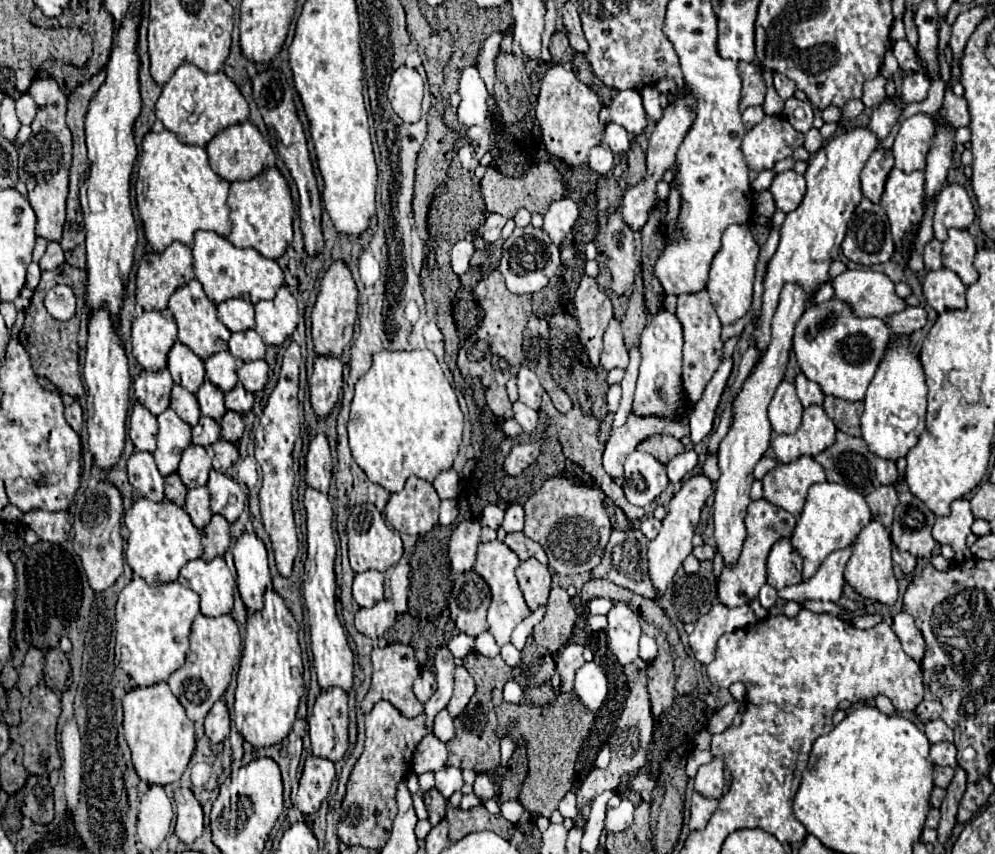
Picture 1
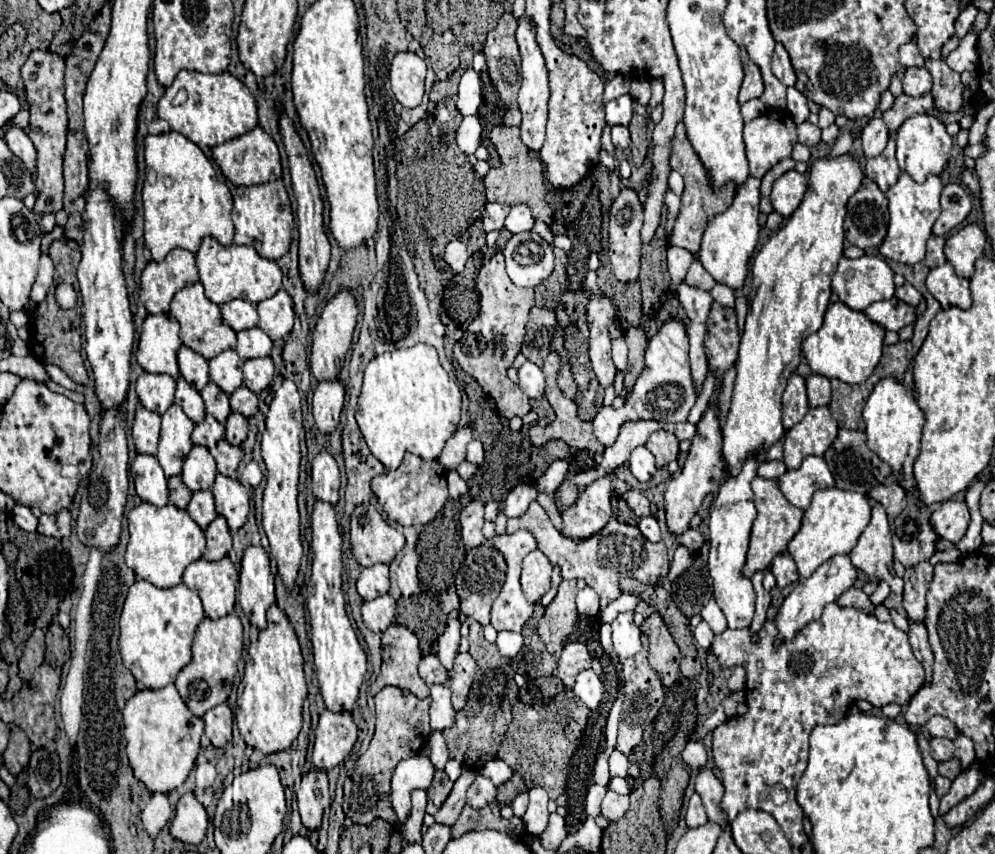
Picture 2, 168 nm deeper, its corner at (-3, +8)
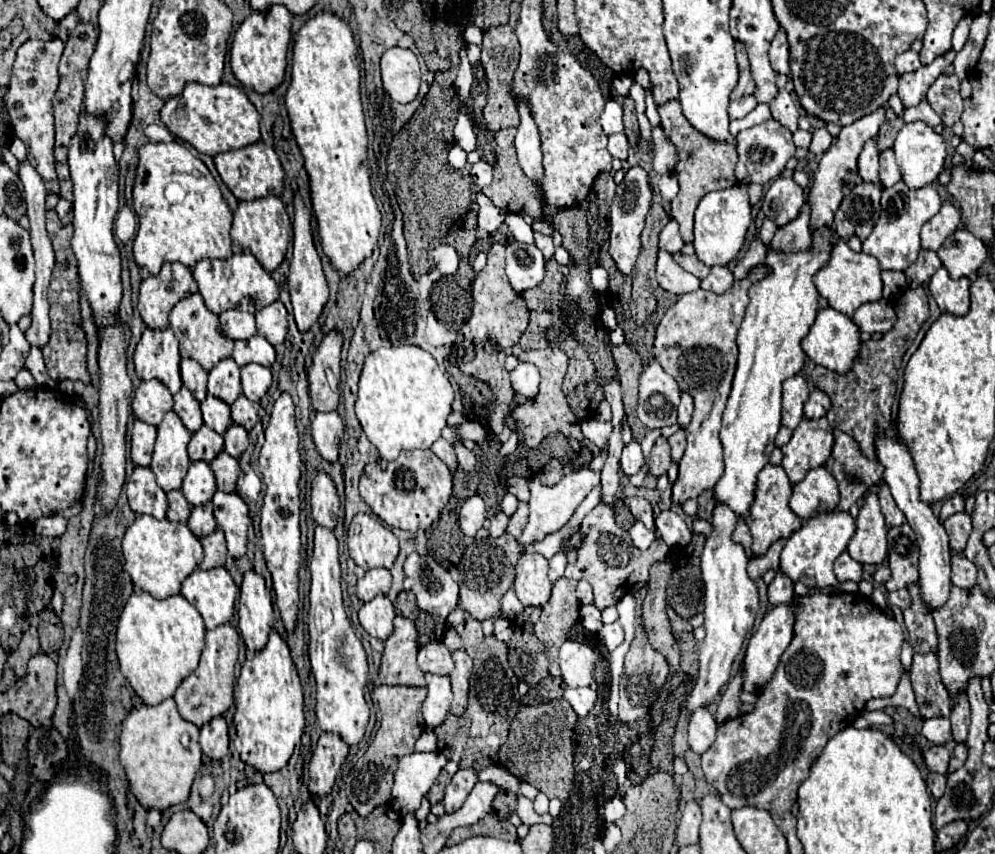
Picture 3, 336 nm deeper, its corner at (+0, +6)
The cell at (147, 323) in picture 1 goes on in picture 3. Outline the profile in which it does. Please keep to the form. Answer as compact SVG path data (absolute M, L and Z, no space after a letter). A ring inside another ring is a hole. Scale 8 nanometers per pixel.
M171 326L163 330L153 330L145 328L135 354L135 372L143 380L161 380L171 394L177 394L181 388L181 374L179 374L179 342L177 336L173 334Z

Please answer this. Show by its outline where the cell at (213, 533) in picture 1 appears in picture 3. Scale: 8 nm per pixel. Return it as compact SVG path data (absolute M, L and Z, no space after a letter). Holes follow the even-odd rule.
M217 528L209 536L203 536L201 544L203 544L203 552L205 552L205 558L201 562L203 570L209 570L213 566L223 566L225 564L227 546L225 546L225 534L223 534L221 528Z

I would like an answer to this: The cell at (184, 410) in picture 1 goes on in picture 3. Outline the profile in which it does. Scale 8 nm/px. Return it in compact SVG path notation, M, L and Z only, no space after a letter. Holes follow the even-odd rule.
M181 386L181 390L173 396L173 400L175 400L173 410L179 414L179 418L183 420L185 428L189 432L197 432L203 426L199 402L193 398L193 394L185 386Z

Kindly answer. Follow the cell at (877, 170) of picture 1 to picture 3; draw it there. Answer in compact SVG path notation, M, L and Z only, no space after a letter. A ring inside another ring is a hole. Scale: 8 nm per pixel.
M883 150L879 156L879 182L885 188L891 188L899 180L901 180L901 172L899 172L899 166L895 162L893 150Z

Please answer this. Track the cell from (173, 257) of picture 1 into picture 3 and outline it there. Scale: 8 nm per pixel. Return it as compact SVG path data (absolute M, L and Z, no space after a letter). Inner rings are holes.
M171 262L159 274L147 276L141 282L137 308L149 328L165 328L171 308L189 294L197 292L197 282L191 270L181 262Z

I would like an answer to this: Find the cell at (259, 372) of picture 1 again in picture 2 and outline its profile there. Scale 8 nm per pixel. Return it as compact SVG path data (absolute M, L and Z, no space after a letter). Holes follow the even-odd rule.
M252 358L244 362L244 384L252 390L252 392L262 392L274 376L274 364L272 358Z

